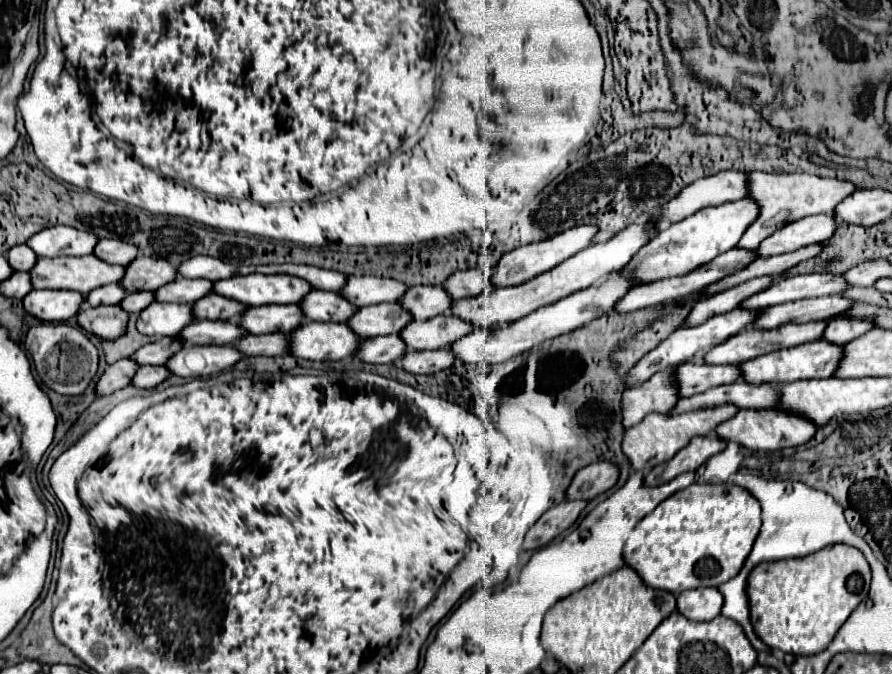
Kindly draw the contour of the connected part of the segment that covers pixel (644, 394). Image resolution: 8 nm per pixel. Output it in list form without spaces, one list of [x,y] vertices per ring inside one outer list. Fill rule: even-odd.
[[[671,371],[657,373],[649,381],[635,389],[627,389],[621,395],[621,425],[637,425],[649,413],[669,413],[677,403],[677,389],[673,385]]]

